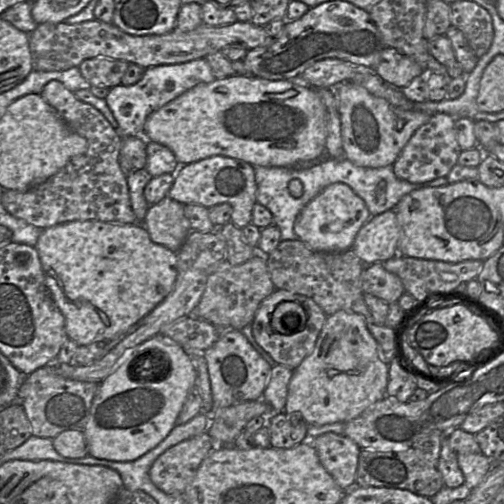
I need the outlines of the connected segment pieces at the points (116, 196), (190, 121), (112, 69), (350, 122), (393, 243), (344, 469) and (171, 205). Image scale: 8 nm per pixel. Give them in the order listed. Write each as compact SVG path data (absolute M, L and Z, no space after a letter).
M57 80L48 82L40 95L57 111L70 129L87 140L88 148L84 154L72 157L45 182L27 191L4 189L1 202L5 210L41 230L71 221L139 223L131 208L126 176L119 167L122 138L109 121L94 106L78 100L74 93Z
M228 76L214 79L210 83L199 83L153 111L146 119L144 137L148 141L157 142L168 147L174 153L179 164L190 164L211 156L221 155L245 161L253 167L296 167L309 161L320 161L326 154L326 108L317 93L317 89L308 86L306 83L305 85L299 85L288 80L272 81L254 76Z
M95 57L83 61L79 69L91 86L111 89L121 83L129 64L123 60Z
M351 81L332 88L341 119L344 157L360 167L391 166L415 131L432 115L416 110L403 110L387 100L372 95L367 89Z
M393 210L370 219L358 231L351 250L365 265L383 263L398 254L401 228Z
M330 432L310 438L307 444L316 450L323 467L343 490L356 485L361 448L353 440Z
M168 196L156 204L149 205L141 224L154 243L175 253L191 232L190 223L184 215L184 205Z

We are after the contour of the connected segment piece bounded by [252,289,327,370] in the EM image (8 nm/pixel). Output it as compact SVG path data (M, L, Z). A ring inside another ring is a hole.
M275 289L272 294L260 303L252 322L252 333L256 342L272 357L277 365L283 365L295 370L300 363L312 353L326 318L327 315L312 298L282 289ZM288 301L296 302L304 308L307 321L303 330L300 332L292 335L283 335L272 329L270 320L276 307L280 303Z

